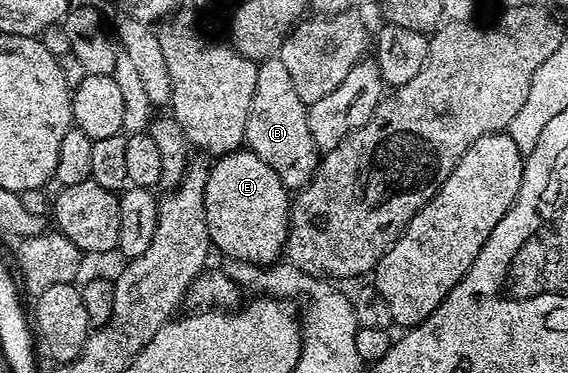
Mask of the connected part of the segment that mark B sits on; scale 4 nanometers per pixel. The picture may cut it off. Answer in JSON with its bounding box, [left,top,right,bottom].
[244,56,319,192]

